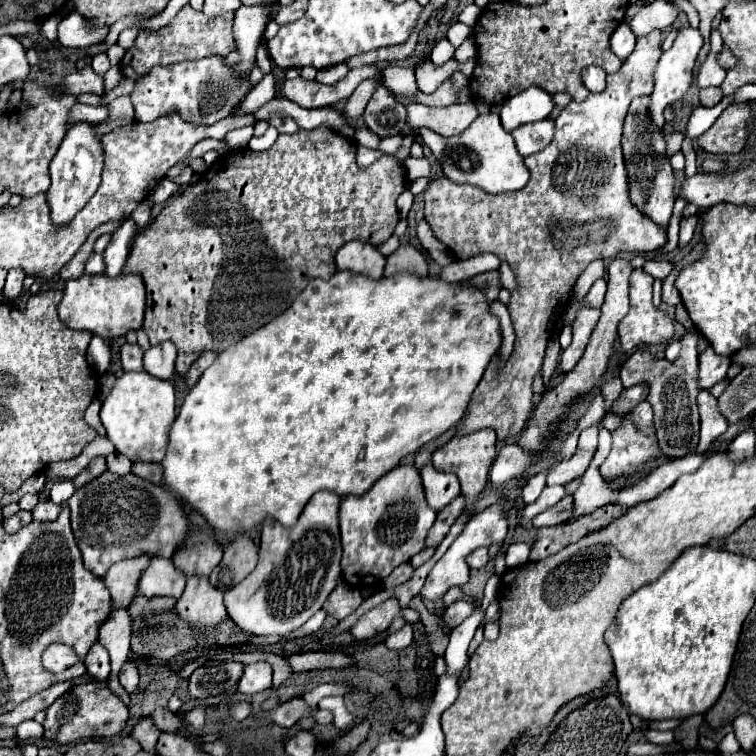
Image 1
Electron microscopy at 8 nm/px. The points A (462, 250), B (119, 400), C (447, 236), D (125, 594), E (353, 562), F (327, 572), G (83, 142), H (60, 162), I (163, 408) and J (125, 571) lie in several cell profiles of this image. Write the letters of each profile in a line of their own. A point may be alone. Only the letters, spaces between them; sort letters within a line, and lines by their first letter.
A C
B I
D J
E
F
G H

